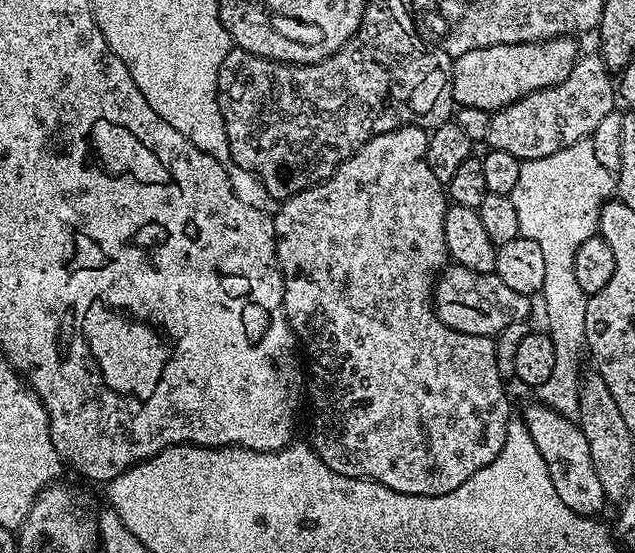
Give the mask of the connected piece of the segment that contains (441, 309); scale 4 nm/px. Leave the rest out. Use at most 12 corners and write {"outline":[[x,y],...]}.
{"outline":[[448,266],[434,284],[436,317],[494,338],[528,320],[529,297],[495,272]]}

